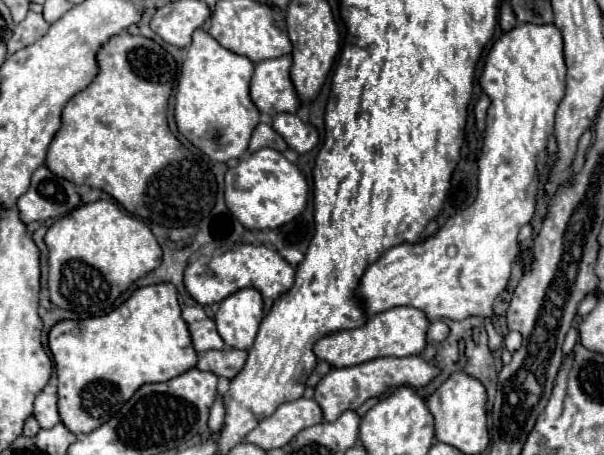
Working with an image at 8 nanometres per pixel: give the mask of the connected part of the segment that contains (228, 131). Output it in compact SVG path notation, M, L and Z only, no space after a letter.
M199 28L193 34L177 84L175 122L179 132L215 162L239 158L249 146L251 132L259 124L259 110L249 96L253 70L255 64L247 56L223 48L209 32Z

